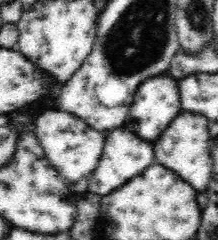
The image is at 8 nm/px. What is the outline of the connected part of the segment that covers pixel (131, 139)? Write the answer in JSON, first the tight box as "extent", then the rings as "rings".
{"extent":[88,129,154,195],"rings":[[[114,129],[108,133],[106,137],[106,145],[104,145],[104,153],[102,159],[98,163],[98,167],[92,173],[92,179],[88,183],[88,191],[94,195],[108,195],[114,189],[118,189],[120,185],[124,185],[128,179],[132,179],[134,175],[142,173],[142,169],[146,169],[148,165],[154,163],[154,151],[152,151],[152,143],[142,141],[140,137],[136,137],[134,133],[130,133],[128,129]]]}

